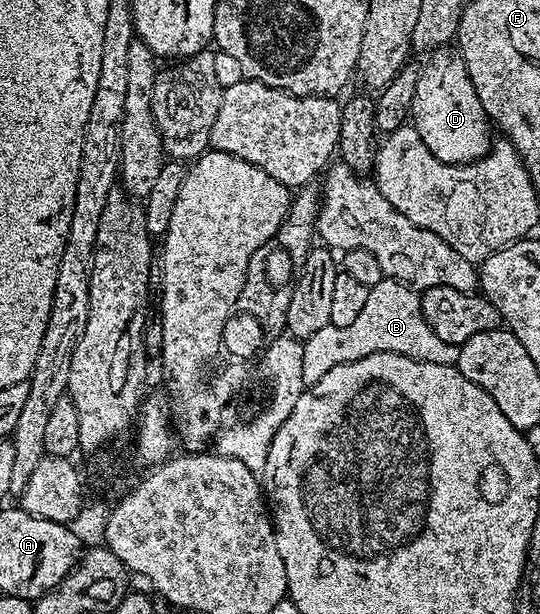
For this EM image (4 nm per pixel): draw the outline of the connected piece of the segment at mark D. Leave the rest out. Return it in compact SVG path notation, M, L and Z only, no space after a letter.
M445 46L437 48L421 61L420 78L416 78L416 94L412 94L412 106L408 113L409 123L420 134L420 144L428 146L432 154L440 162L449 164L470 164L479 160L490 151L492 143L492 121L487 116L484 106L480 106L480 97L476 95L476 86L472 86L472 78L468 78L468 70L464 66L464 58L457 47Z

